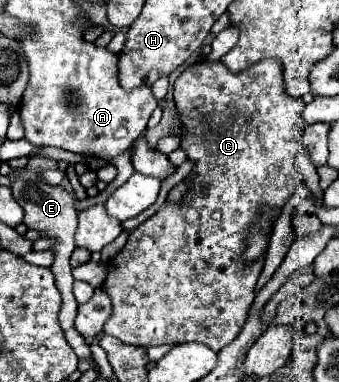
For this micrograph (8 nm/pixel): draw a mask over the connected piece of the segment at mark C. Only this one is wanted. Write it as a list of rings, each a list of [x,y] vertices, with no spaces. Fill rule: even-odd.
[[[262,59],[258,63],[254,63],[252,67],[244,69],[242,73],[232,73],[228,71],[222,61],[204,61],[204,63],[196,63],[188,69],[184,69],[180,73],[180,77],[174,81],[174,105],[176,105],[176,121],[178,121],[178,129],[174,131],[174,135],[180,137],[180,149],[186,153],[188,161],[194,163],[194,169],[188,175],[188,183],[190,189],[180,197],[180,201],[170,203],[166,201],[156,215],[152,215],[150,219],[146,219],[142,225],[138,225],[130,235],[126,245],[122,247],[122,251],[108,263],[108,277],[102,285],[102,289],[108,293],[110,301],[112,301],[112,315],[104,325],[104,333],[112,335],[116,339],[120,339],[122,343],[128,345],[136,345],[136,347],[152,347],[152,345],[176,345],[176,343],[186,343],[186,341],[196,341],[196,343],[204,343],[208,345],[212,351],[220,351],[224,345],[228,345],[230,341],[236,339],[236,335],[240,333],[246,317],[248,317],[248,309],[256,297],[254,285],[258,281],[258,275],[262,271],[262,263],[264,257],[256,259],[256,261],[244,261],[244,251],[248,247],[248,237],[252,233],[252,227],[258,225],[258,231],[268,235],[270,233],[270,225],[276,221],[274,213],[270,213],[270,219],[264,219],[260,213],[260,207],[266,205],[270,211],[280,211],[284,207],[284,203],[290,199],[294,187],[300,181],[300,171],[296,167],[296,155],[302,149],[302,133],[304,133],[304,119],[302,119],[302,109],[304,103],[302,99],[290,97],[284,89],[284,77],[282,77],[282,65],[276,59]]]

